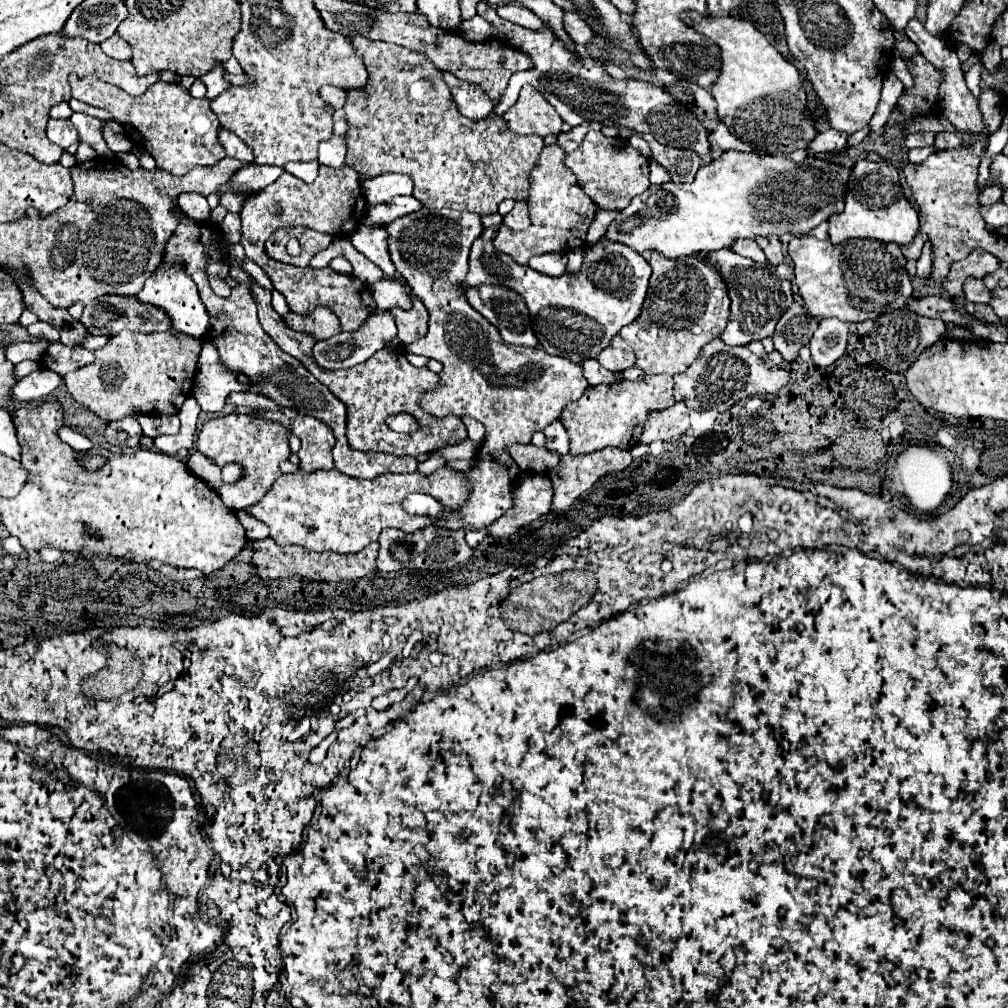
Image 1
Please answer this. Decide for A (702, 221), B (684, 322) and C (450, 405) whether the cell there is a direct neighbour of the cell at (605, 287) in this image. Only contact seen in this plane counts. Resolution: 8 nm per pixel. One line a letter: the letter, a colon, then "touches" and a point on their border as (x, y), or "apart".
A: touches (629, 247)
B: touches (643, 299)
C: touches (567, 358)

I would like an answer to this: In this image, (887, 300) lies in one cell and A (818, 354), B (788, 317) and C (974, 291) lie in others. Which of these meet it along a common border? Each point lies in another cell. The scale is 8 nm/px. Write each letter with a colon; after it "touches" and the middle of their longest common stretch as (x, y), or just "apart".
A: touches (835, 318)
B: touches (807, 311)
C: apart

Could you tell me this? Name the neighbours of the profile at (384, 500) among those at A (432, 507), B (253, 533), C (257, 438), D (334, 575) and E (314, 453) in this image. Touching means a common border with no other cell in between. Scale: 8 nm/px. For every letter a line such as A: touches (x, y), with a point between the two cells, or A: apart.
A: touches (422, 515)
B: touches (258, 519)
C: touches (266, 492)
D: touches (318, 553)
E: touches (315, 470)

